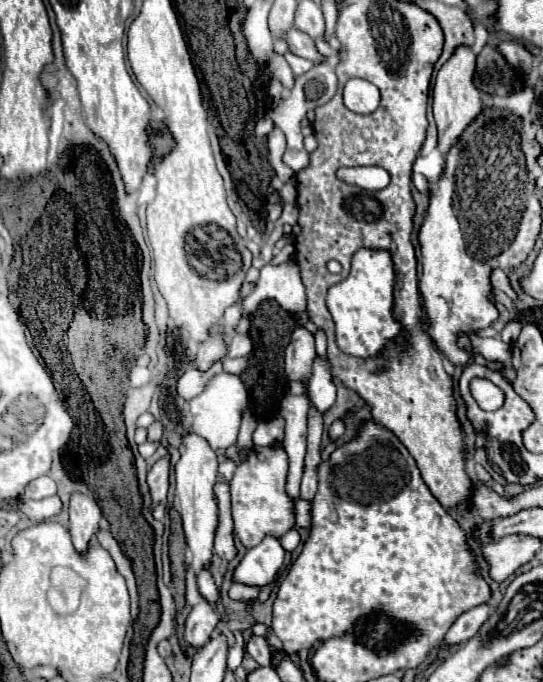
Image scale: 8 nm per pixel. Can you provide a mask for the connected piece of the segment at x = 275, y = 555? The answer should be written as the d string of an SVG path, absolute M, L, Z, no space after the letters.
M265 536L263 542L251 548L235 568L235 582L265 586L283 566L283 558L285 550L281 540L275 540L275 536Z

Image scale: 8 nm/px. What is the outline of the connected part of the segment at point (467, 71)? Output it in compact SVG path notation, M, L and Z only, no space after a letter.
M461 44L455 48L453 56L437 72L435 88L433 88L433 114L435 114L437 128L439 128L439 148L441 148L443 156L457 142L459 134L471 124L471 120L481 112L481 100L479 100L481 92L473 84L475 60L477 58L471 52L471 48Z

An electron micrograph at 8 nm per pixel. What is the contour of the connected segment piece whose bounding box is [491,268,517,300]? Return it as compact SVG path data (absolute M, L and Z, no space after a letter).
M499 268L493 270L491 282L493 282L495 290L503 290L507 296L511 296L513 300L517 300L517 292L513 290L513 286L511 286L511 282L509 282L509 278L507 278L507 274L503 270L499 270Z

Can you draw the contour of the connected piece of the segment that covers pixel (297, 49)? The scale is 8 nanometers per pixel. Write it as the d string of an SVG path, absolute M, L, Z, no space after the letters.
M295 28L287 32L287 42L289 42L289 50L295 52L297 56L303 56L303 58L307 58L307 60L311 60L315 64L325 60L325 56L319 54L313 38L309 38L307 34L303 34L303 32L295 30Z

